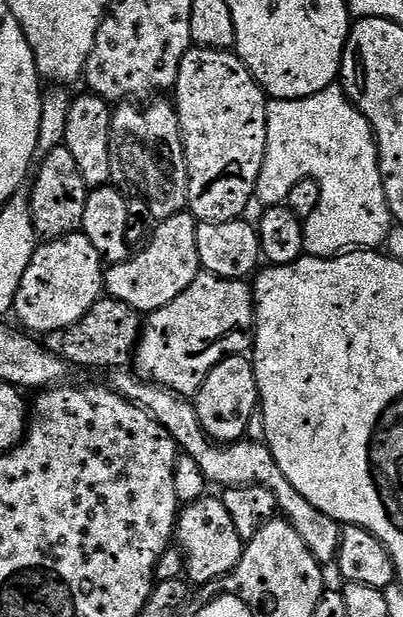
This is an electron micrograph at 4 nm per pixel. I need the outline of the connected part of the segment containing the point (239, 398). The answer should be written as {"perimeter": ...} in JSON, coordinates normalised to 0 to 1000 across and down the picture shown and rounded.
{"perimeter":[[[568,574],[548,583],[501,616],[501,629],[481,642],[486,666],[496,669],[496,686],[519,710],[536,720],[593,716],[625,690],[645,656],[645,637],[635,606],[625,601],[623,585],[603,574]]]}

